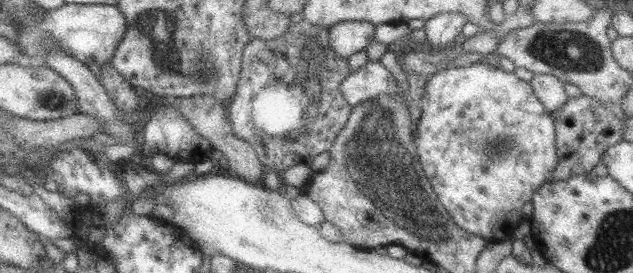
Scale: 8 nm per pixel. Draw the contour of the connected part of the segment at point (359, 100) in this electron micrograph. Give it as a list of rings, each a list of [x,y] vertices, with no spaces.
[[[368,60],[364,66],[353,71],[341,84],[341,91],[353,108],[386,95],[405,101],[394,74],[378,60]]]

